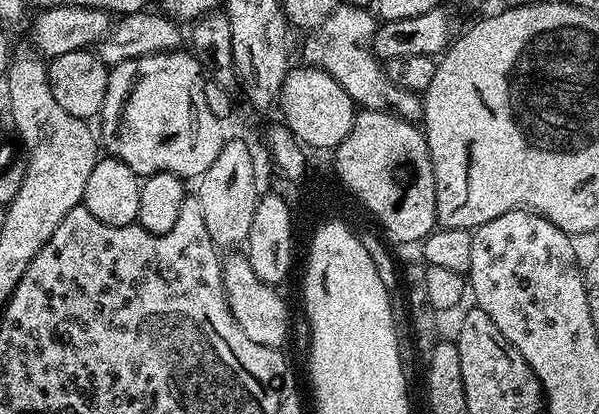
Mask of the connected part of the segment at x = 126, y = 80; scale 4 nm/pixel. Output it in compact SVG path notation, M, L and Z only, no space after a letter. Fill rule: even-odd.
M184 49L163 51L115 64L108 72L106 97L98 116L98 139L103 150L105 147L111 158L120 159L141 177L168 171L185 181L192 181L204 175L206 169L214 165L226 142L226 134L220 128L223 127L221 120L216 119L206 106L205 82L204 68L195 55Z

